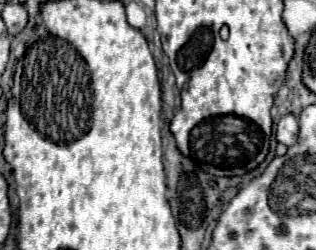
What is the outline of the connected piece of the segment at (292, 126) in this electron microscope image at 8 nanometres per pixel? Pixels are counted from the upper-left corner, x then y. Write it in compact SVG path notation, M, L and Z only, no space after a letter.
M284 115L276 125L276 137L284 145L294 145L298 139L298 119L294 115Z

